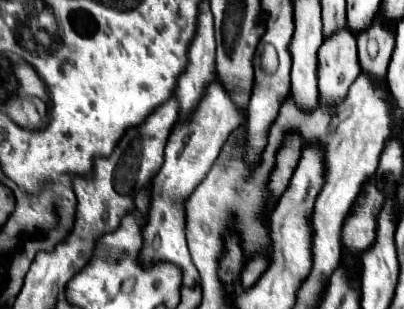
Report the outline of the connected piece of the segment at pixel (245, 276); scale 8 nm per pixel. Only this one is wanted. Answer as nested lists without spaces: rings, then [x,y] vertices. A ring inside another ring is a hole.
[[[256,257],[256,259],[252,259],[252,261],[246,265],[244,273],[242,273],[242,279],[240,279],[242,289],[252,287],[252,285],[258,281],[258,277],[266,271],[266,267],[268,267],[268,259],[264,259],[264,257]]]

